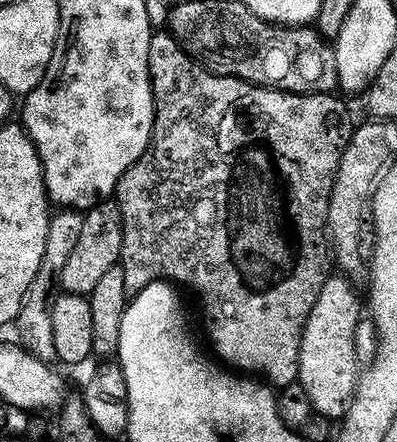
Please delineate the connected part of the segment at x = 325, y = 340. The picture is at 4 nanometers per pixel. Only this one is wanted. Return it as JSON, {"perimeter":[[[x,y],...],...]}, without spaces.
{"perimeter":[[[330,277],[324,284],[320,286],[320,292],[316,295],[314,305],[310,309],[310,317],[306,317],[306,325],[302,329],[302,341],[300,342],[300,352],[298,352],[298,386],[304,390],[304,395],[308,398],[308,403],[320,415],[325,415],[328,419],[343,420],[344,414],[348,412],[348,406],[352,404],[352,399],[356,396],[356,381],[358,378],[358,370],[356,371],[356,326],[360,323],[360,303],[362,307],[362,299],[355,295],[354,287],[347,278]]]}

